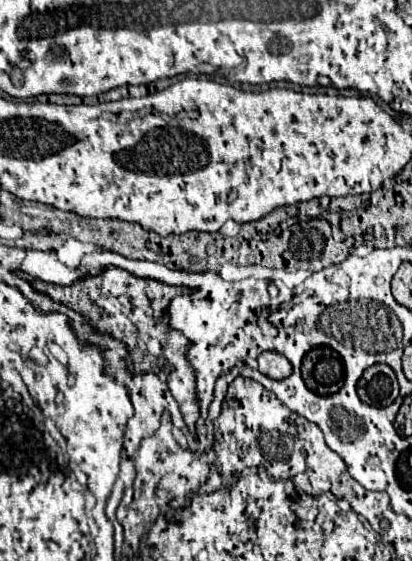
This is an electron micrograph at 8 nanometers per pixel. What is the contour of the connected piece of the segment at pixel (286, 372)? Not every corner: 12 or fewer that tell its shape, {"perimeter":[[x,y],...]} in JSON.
{"perimeter":[[261,353],[259,371],[281,381],[293,371],[283,355]]}

